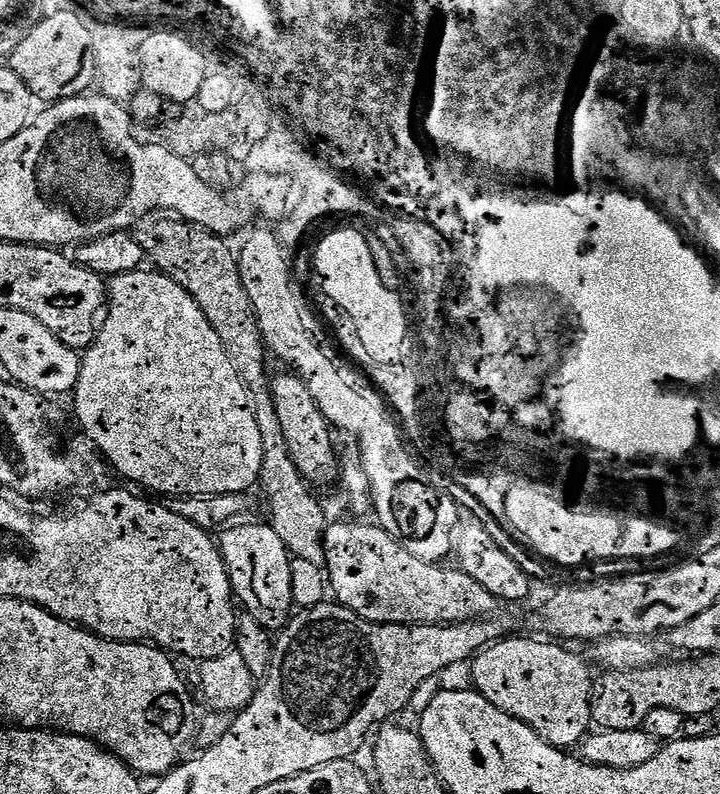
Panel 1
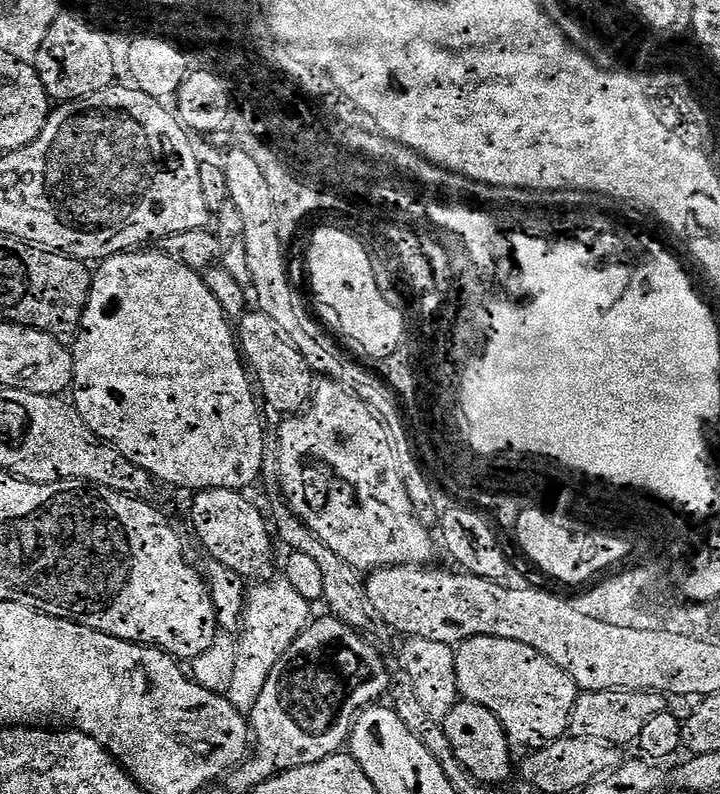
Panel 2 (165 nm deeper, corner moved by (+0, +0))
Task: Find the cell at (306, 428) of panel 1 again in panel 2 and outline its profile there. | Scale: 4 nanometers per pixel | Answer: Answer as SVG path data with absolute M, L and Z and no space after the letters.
M259 310L245 312L238 321L238 344L258 385L263 403L265 400L274 411L284 412L280 414L299 414L308 407L314 391L312 368L306 358L298 354L298 346L294 346L294 342L286 338L282 326L278 326L278 322L270 318L270 314Z

